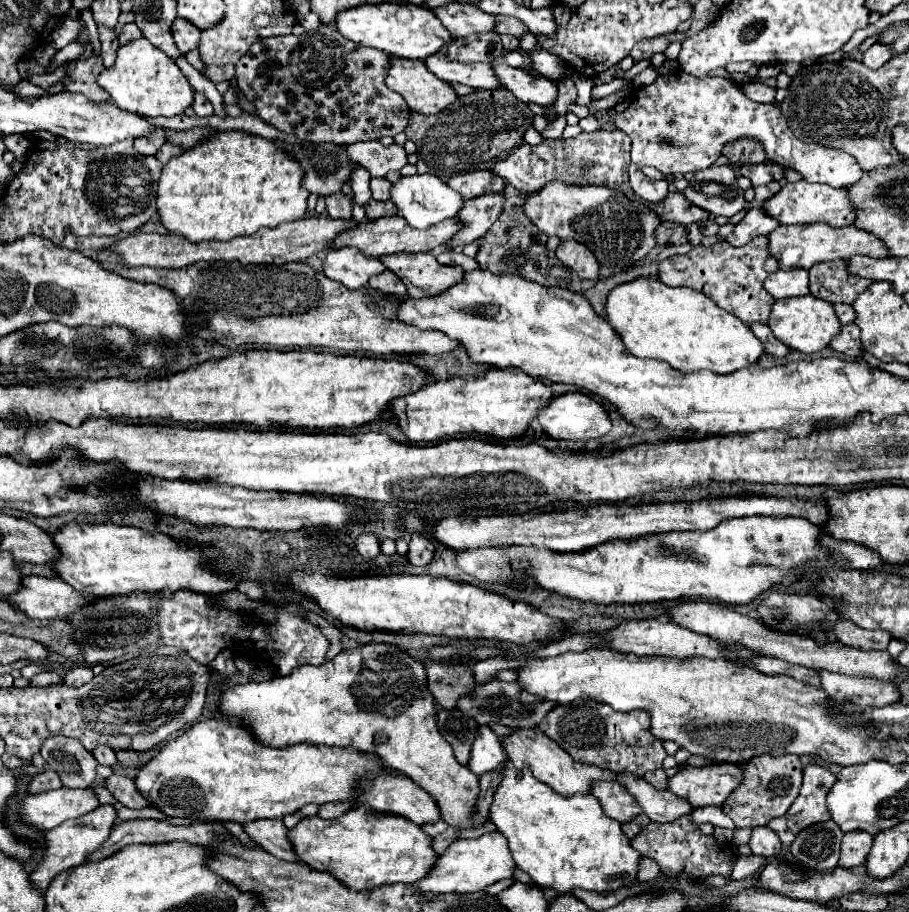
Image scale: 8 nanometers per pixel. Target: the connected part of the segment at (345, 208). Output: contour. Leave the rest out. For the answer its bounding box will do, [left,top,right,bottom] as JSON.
[325,192,353,220]

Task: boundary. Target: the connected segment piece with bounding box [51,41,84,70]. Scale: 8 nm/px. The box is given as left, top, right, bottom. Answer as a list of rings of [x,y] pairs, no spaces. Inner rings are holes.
[[[74,41],[64,47],[61,50],[58,50],[54,59],[52,59],[51,67],[53,70],[56,70],[59,66],[67,61],[73,61],[78,59],[84,51],[84,45],[78,41]]]

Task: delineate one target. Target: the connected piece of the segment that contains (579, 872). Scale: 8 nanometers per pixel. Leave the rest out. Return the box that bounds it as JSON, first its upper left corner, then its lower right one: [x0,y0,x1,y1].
[489,766,641,894]

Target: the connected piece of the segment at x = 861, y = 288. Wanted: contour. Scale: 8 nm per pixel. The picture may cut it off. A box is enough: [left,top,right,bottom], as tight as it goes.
[809,260,873,304]

